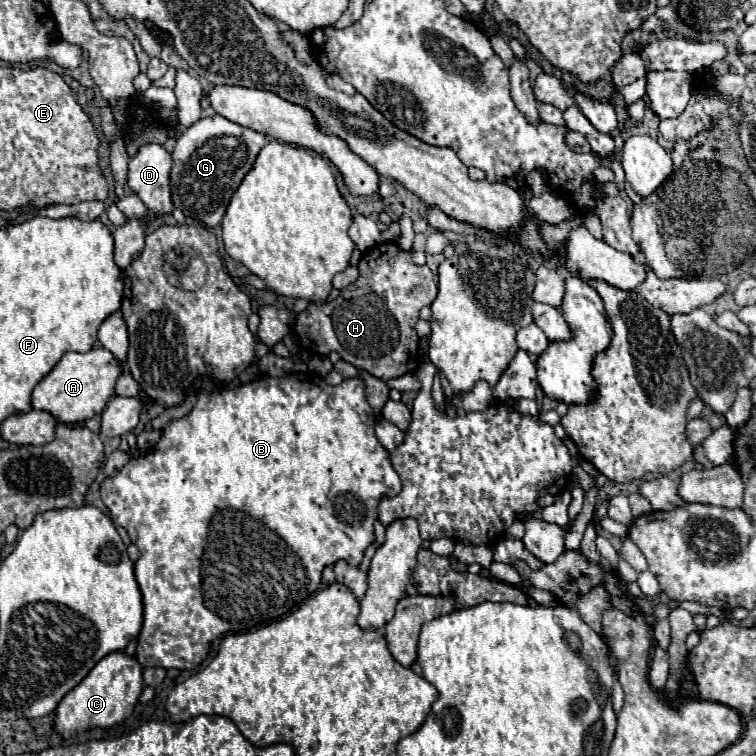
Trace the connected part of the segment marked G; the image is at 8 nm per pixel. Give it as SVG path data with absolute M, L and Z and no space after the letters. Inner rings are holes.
M208 116L200 118L194 126L190 126L176 142L176 148L172 152L172 172L170 172L170 186L172 186L172 202L176 208L180 208L188 218L194 218L210 228L218 226L226 206L242 182L244 174L252 168L256 154L266 144L266 136L244 128L240 124L234 124L226 120L224 116ZM222 138L236 138L240 146L222 146Z

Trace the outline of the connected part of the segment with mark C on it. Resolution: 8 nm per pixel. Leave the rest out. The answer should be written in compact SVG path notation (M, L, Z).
M110 652L108 656L104 656L88 672L88 676L76 688L72 688L58 704L56 730L62 736L70 736L74 732L82 732L96 726L114 726L126 720L132 714L134 704L142 694L142 688L144 688L142 672L144 668L136 660L136 656L128 656L124 652Z

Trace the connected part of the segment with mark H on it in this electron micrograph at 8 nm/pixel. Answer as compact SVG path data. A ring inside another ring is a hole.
M392 242L380 244L372 248L370 252L366 252L362 260L358 262L358 270L360 270L360 278L354 284L350 284L346 290L342 290L336 300L322 302L322 304L310 302L308 308L298 314L296 324L294 324L294 332L298 340L302 342L302 346L322 356L334 350L340 354L344 362L350 362L356 368L362 368L380 380L398 378L416 370L418 368L418 358L416 358L418 334L414 326L418 322L418 312L424 306L430 306L438 294L434 274L430 272L428 266L414 264L410 250L402 250L400 246Z

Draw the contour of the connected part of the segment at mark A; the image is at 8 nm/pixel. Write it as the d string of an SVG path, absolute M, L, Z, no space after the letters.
M92 348L86 354L66 352L54 370L34 388L32 392L32 410L42 410L56 416L62 424L78 424L90 420L94 414L100 414L106 402L114 394L116 378L120 376L120 362L104 348Z

